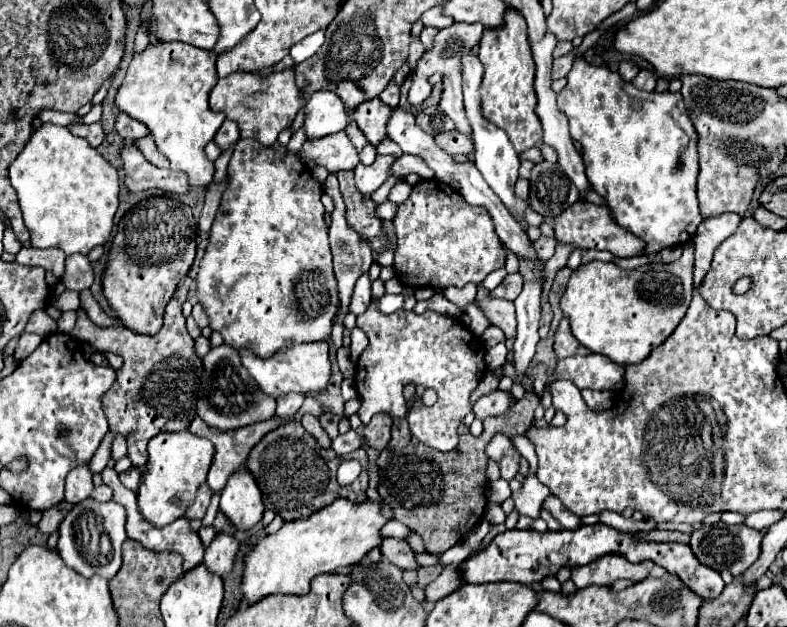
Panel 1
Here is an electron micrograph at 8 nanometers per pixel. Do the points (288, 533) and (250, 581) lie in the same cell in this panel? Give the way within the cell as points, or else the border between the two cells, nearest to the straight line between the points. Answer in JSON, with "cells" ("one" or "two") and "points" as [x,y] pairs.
{"cells":"one","points":[[267,578]]}

